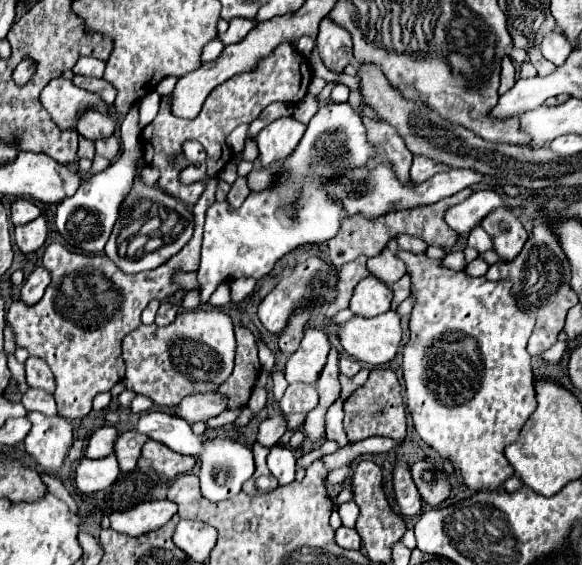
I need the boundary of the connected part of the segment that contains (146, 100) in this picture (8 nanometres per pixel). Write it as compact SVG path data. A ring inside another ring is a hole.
M152 90L153 93L147 94L140 102L140 129L145 128L158 113L160 95Z

